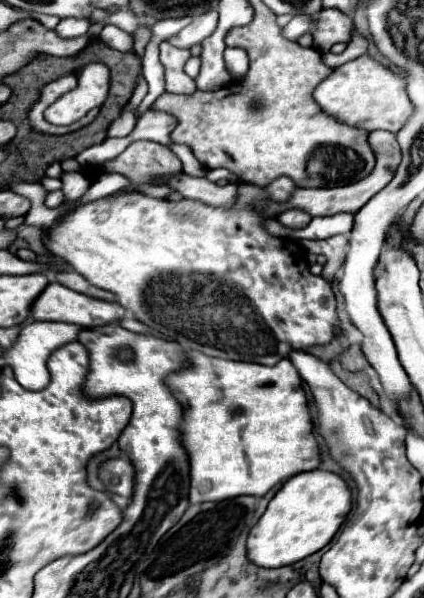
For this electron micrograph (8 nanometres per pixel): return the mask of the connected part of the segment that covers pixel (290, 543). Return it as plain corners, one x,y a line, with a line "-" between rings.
310,470
292,476
270,500
264,516
250,530
248,558
264,568
294,564
322,550
344,524
352,508
352,492
344,478
326,470

